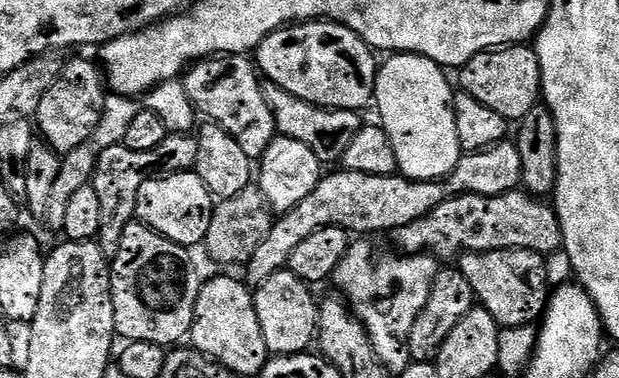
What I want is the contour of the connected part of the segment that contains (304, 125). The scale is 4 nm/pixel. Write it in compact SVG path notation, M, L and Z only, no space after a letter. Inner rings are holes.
M272 84L265 86L265 95L275 116L278 135L291 136L291 140L307 144L307 148L311 148L311 152L319 156L322 164L340 163L343 152L347 152L351 140L355 140L355 136L361 131L363 119L356 110L326 110L324 106L312 106L307 100L299 100L291 96L291 92Z

